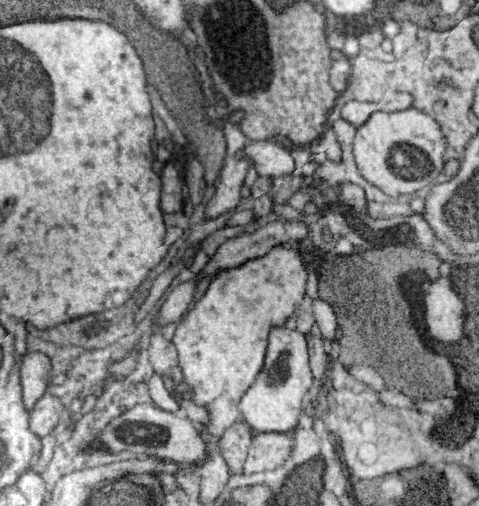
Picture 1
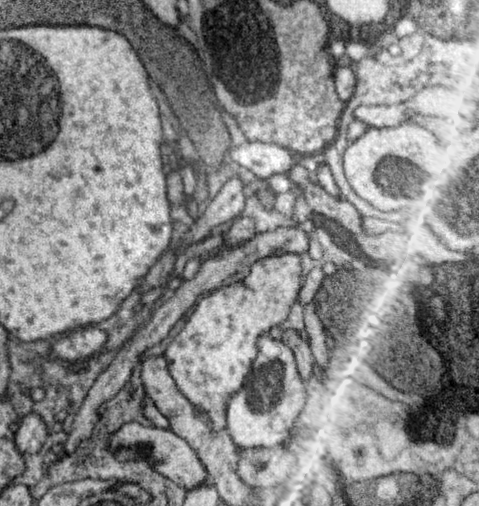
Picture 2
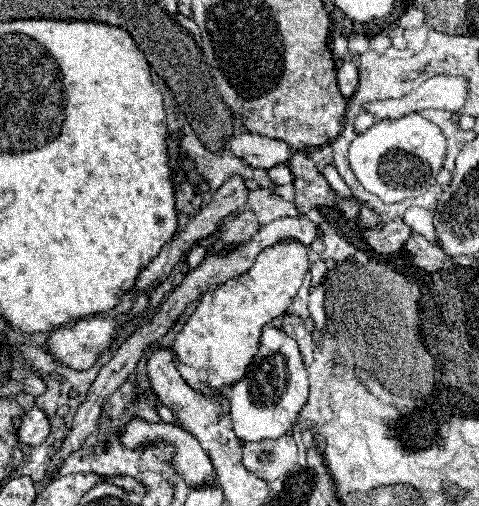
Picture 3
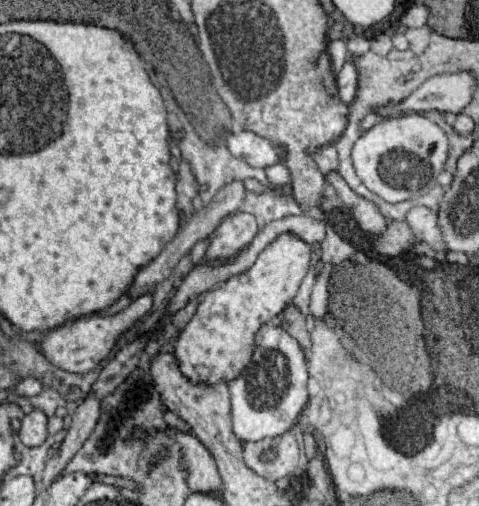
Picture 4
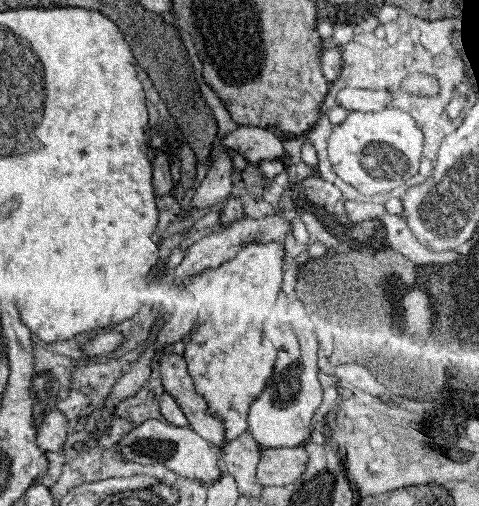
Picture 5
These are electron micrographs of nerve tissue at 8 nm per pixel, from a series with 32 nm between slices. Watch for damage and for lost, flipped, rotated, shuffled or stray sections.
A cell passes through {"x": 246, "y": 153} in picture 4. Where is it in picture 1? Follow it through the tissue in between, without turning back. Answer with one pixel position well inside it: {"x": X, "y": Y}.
{"x": 268, "y": 160}

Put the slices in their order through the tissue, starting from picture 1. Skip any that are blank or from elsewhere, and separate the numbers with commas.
1, 5, 2, 3, 4

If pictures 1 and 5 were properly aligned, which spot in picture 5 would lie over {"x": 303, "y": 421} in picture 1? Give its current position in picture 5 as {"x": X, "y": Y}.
{"x": 311, "y": 436}

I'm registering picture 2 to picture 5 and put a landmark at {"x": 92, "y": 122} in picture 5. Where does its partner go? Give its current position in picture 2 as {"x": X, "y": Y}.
{"x": 105, "y": 138}

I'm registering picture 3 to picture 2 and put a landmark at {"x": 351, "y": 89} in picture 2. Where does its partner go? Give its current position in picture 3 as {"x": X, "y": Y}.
{"x": 355, "y": 81}

